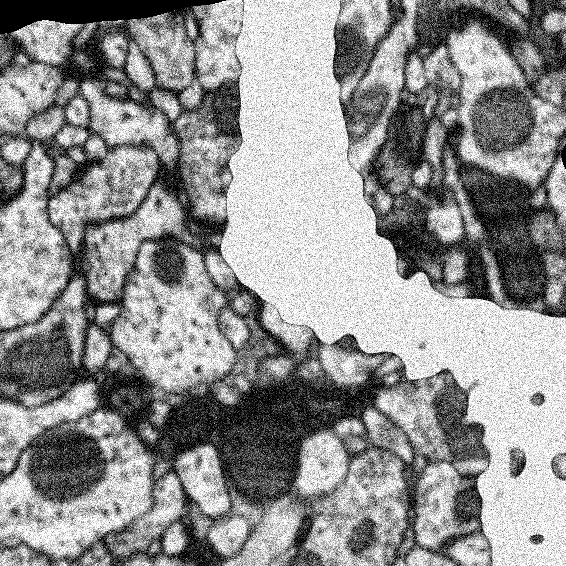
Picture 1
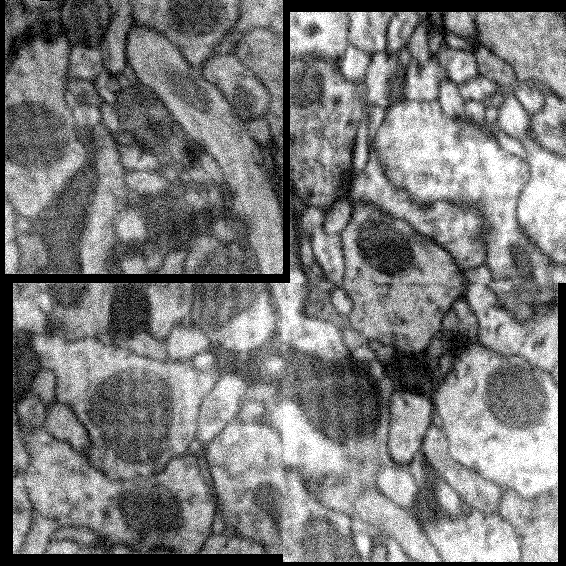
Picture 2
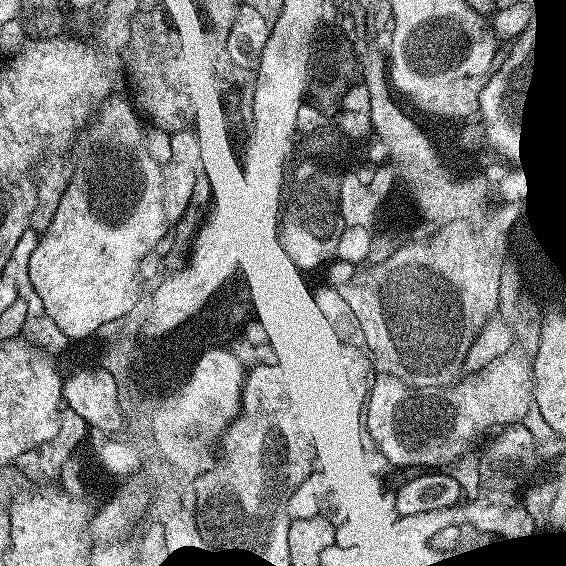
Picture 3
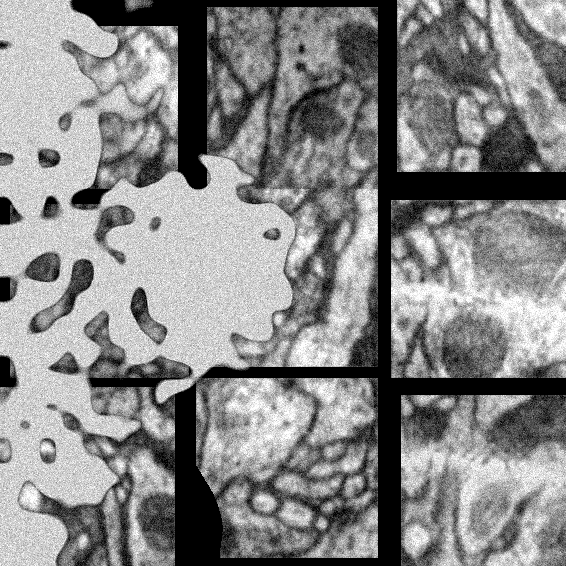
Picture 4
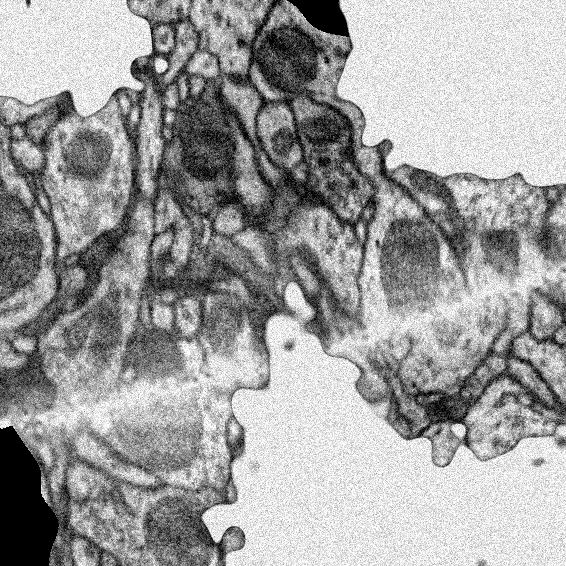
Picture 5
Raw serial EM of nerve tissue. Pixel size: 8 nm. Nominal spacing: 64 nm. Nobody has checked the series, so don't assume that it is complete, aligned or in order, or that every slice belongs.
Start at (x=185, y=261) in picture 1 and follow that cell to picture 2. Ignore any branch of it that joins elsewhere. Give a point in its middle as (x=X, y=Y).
(x=399, y=286)

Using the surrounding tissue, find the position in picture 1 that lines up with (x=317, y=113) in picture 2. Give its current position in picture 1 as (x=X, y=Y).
(x=220, y=143)

